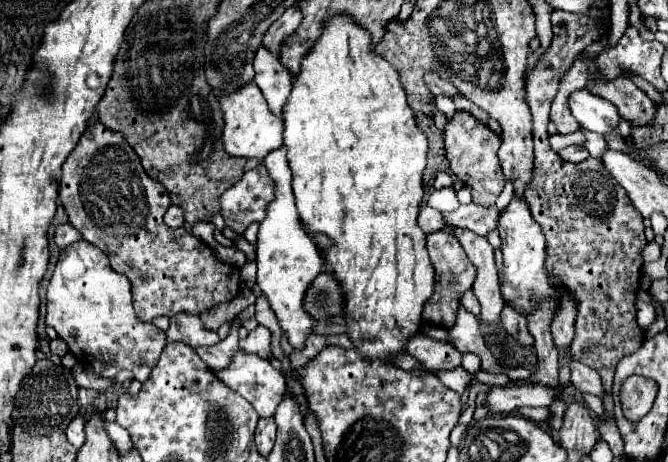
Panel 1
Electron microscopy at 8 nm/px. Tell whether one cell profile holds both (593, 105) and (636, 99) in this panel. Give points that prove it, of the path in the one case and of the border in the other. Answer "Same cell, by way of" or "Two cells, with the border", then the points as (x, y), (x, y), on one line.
Two cells, with the border (586, 89), (614, 104), (622, 117)

